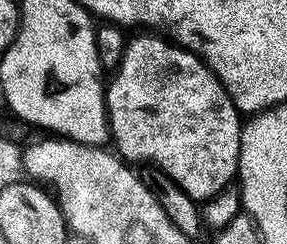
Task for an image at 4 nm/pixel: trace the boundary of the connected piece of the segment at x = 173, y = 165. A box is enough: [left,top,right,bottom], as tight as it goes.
[104,31,242,203]

